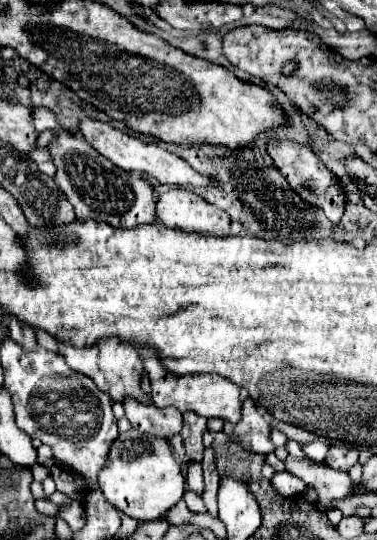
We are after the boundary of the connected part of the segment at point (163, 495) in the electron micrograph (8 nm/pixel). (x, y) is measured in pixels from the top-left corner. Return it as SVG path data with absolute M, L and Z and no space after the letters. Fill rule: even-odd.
M131 428L129 432L119 434L117 440L111 444L107 462L99 470L99 488L105 500L111 502L119 512L141 522L151 522L161 518L169 508L173 508L183 498L185 476L175 456L171 454L171 446L165 438L141 434ZM131 452L137 452L135 460L123 460L133 458Z

